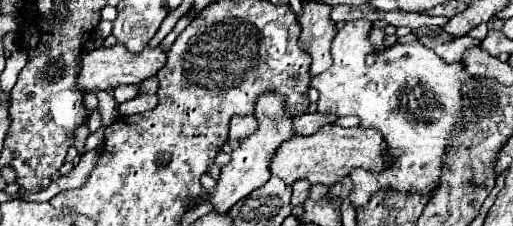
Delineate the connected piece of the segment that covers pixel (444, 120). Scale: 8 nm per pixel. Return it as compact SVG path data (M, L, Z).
M348 21L332 41L334 65L310 81L320 93L320 113L356 115L360 117L362 129L376 129L388 145L384 157L390 165L384 171L354 169L350 173L352 189L348 201L354 209L368 205L370 197L382 189L420 195L434 193L446 165L446 149L452 143L454 133L460 133L466 127L462 115L462 85L472 79L462 61L448 65L420 41L396 43L384 49L376 57L376 63L368 67L364 63L364 57L372 53L368 33L370 21Z

